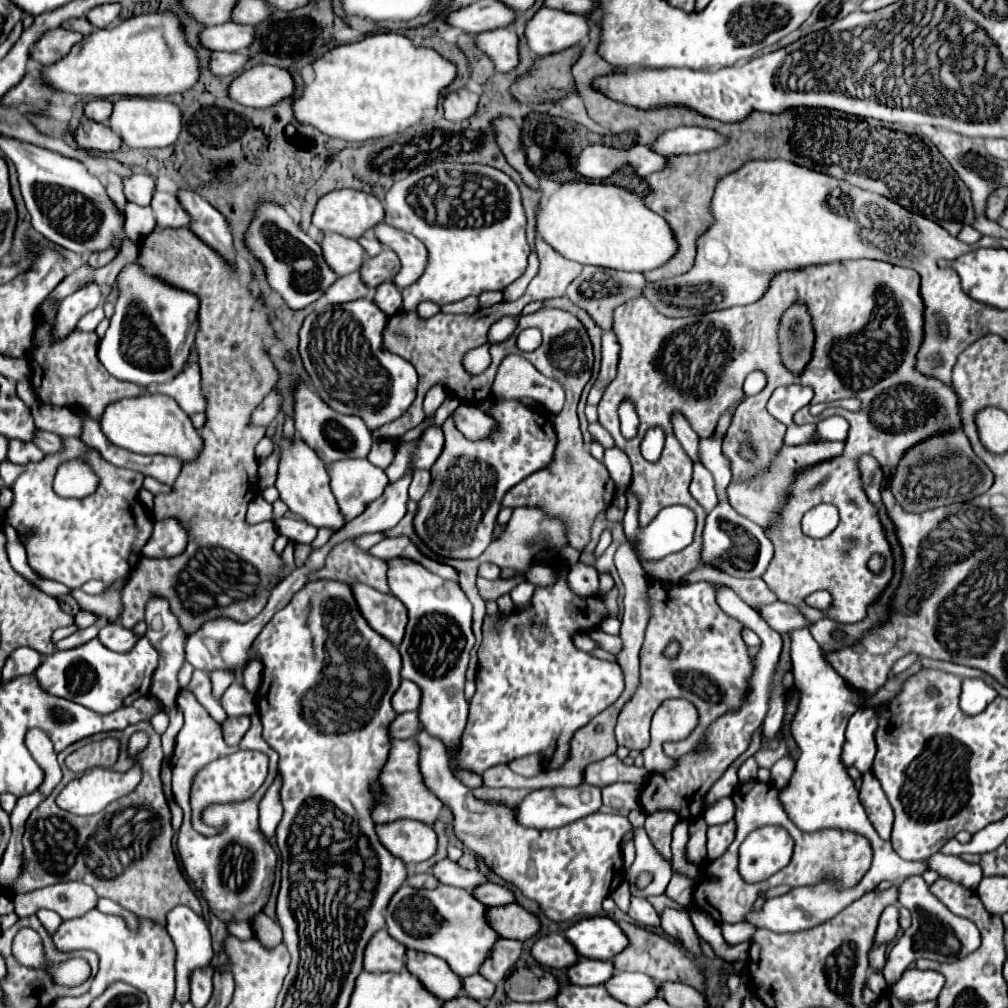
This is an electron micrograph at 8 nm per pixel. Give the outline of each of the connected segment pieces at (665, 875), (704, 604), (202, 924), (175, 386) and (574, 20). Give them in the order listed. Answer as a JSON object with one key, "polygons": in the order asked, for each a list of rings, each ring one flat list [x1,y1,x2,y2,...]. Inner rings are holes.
{"polygons":[[[634,827,632,831,634,831,634,845,636,845,636,859,634,859,632,867,628,867,628,871,626,871,628,873,628,883,632,885,630,893,632,895,642,895,642,897,660,895,660,893,666,891,666,885,672,877,672,867,654,851,644,827],[642,873,648,873,652,877,652,881,644,889,634,887,634,881]],[[650,581,650,599,652,599,652,619,648,623,646,639,644,639,644,645,640,651,640,687,638,687,636,695,620,711,620,717,616,723,616,741,628,749,638,749,638,751,646,749,650,743,650,721,652,721,654,711,662,703,662,697,684,697,696,705,696,709,700,713,700,723,698,723,698,729,686,741,664,743,664,753,672,759,680,759,682,755,690,755,692,751,700,749,704,733,714,719,722,717,726,711,738,709,744,703,744,699,746,699,744,691,750,689,754,661,748,655,748,647,742,639,744,625,720,609,720,605,716,601,716,585,692,583,686,587,682,587,682,585,676,587,670,583],[670,635,676,641,680,641,680,655,674,661,662,657,662,649,670,643]],[[174,907,174,911,170,911,168,915,168,927,166,931,170,933,174,945,176,945,176,999,184,1005,190,1001,190,975,198,969,198,967,210,967,212,965,212,957,214,957,214,949,212,949,212,941,210,941,210,931,208,925,202,917,198,917,190,907]],[[188,363,174,381,146,387,146,391,172,395,172,399,182,407,182,411,186,411,188,415,194,415,194,413,204,413,206,409,206,397,202,395,200,383,202,383,202,377,200,377,198,363]],[[542,7,526,25,528,45,538,57,580,45,588,39,588,33,590,27,586,15,566,13,548,7]]]}

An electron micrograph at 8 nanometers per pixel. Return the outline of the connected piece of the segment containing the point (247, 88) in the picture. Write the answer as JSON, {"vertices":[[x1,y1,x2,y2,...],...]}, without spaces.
{"vertices":[[258,65,244,71,230,85,230,97,246,107,272,107,296,91,294,77,288,69]]}

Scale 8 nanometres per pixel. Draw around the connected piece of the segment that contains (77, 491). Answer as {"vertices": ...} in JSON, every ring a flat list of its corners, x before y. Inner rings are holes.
{"vertices":[[82,461,62,463,56,471,54,491,62,497,86,497,98,485,98,479]]}

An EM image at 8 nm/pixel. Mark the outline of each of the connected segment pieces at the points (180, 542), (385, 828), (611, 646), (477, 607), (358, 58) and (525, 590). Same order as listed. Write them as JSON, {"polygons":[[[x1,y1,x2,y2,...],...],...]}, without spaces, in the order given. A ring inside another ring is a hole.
{"polygons":[[[166,517,166,519,156,521,150,537,152,539,148,539,148,543,142,549,142,553,148,555,148,557,180,555,186,549,186,543,188,543,186,527,174,517]],[[400,819,394,823,384,823,376,827,382,845,408,863,422,863,436,853,438,837,436,831,418,821]],[[594,629,588,633,602,649,610,651,612,655,618,655,618,651,622,651,622,639,614,637,614,635,606,635,602,629]],[[446,559,446,563,456,567,458,573,460,573,460,585,462,585,464,593,468,595,468,599,472,601,472,605,474,605,474,633,480,633,482,617,486,613,484,601,478,595,478,587,476,587,476,575,478,575,478,567,480,567,480,559,470,559,470,561]],[[396,33,370,35,358,43,340,45,314,61,314,73,314,81,306,83,302,95,294,99,296,119,300,123,308,123,320,129,328,137,360,143,368,139,382,139,386,135,402,133,408,127,416,125,428,109,436,111,438,97,442,97,458,77,454,63,442,57,438,51,418,47,408,37]],[[522,581,522,583,518,583,514,587,514,591,510,591,510,597,512,597,516,607,526,607,530,597,532,597,532,593,534,593,534,585,530,581]]]}

